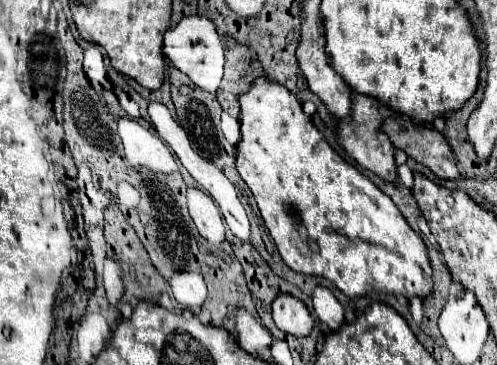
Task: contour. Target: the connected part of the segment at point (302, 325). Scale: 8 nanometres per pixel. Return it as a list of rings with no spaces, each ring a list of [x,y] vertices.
[[[280,294],[274,300],[272,318],[284,334],[292,336],[308,336],[314,328],[314,320],[304,302],[290,294]]]

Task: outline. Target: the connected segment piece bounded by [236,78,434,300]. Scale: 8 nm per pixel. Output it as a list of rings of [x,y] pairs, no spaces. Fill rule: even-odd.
[[[258,78],[252,88],[240,96],[240,126],[242,126],[242,140],[238,144],[238,156],[236,156],[236,168],[242,176],[242,180],[248,184],[248,188],[252,190],[254,198],[256,198],[256,204],[260,208],[260,214],[262,214],[262,220],[270,232],[270,236],[274,238],[276,242],[276,248],[284,260],[284,264],[294,270],[294,272],[300,272],[300,274],[308,274],[308,276],[322,276],[326,280],[330,280],[342,294],[346,294],[348,298],[360,298],[360,296],[366,296],[368,292],[376,290],[376,292],[382,292],[382,294],[402,294],[404,298],[426,298],[432,294],[434,290],[434,282],[432,282],[432,268],[430,268],[430,262],[428,262],[428,254],[426,254],[426,244],[424,240],[408,226],[408,222],[404,220],[404,216],[400,214],[400,210],[396,208],[396,204],[372,182],[368,180],[366,176],[362,176],[352,164],[348,164],[346,160],[342,160],[332,148],[330,144],[324,140],[324,136],[314,128],[312,120],[302,112],[302,106],[300,102],[296,100],[296,96],[292,96],[292,92],[288,92],[284,86],[276,84],[276,82],[270,82],[268,78]],[[300,228],[306,228],[308,230],[308,242],[302,242],[300,236],[298,236],[298,230]]]

